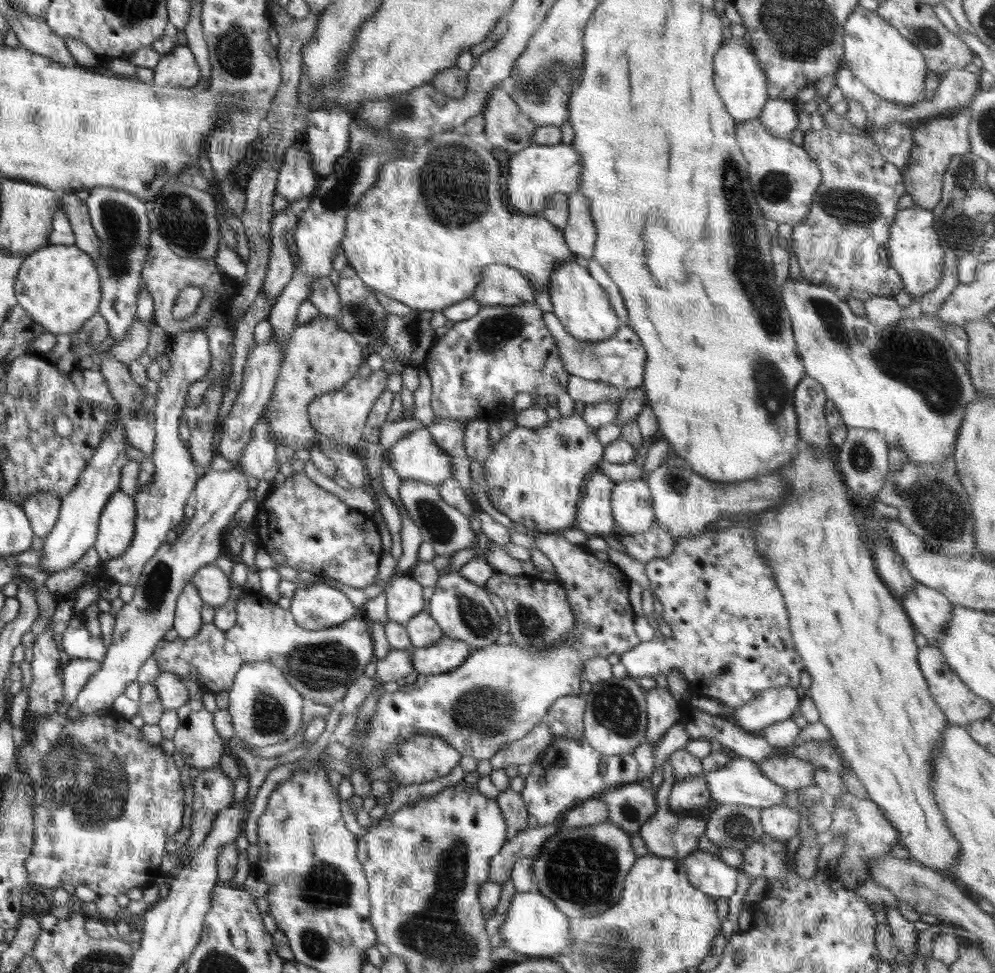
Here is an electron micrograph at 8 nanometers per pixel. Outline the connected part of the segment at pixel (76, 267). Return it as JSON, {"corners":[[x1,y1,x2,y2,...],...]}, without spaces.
{"corners":[[52,244,25,257,15,280,18,306,52,334,79,331,83,324,98,314,100,304,99,270,94,258,76,245]]}

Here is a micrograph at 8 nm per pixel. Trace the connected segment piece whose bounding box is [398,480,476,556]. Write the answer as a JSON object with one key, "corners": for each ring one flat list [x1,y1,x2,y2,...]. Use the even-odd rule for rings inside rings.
{"corners":[[414,480,402,481,398,499,408,511,410,519,419,528,422,540,430,542,438,556,454,555,458,550,470,548,470,544,475,540,476,534,470,520,442,499,436,485]]}

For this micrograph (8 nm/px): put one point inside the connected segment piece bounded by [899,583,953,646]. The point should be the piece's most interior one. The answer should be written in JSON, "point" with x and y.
{"point":[929,610]}

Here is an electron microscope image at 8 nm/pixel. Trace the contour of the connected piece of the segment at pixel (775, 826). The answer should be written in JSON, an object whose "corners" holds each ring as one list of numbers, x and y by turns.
{"corners":[[779,804,761,810,764,834,787,844,797,834,801,816,795,808]]}

